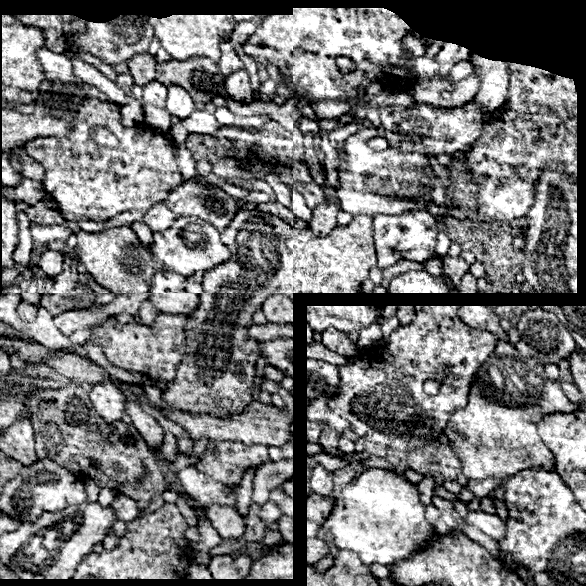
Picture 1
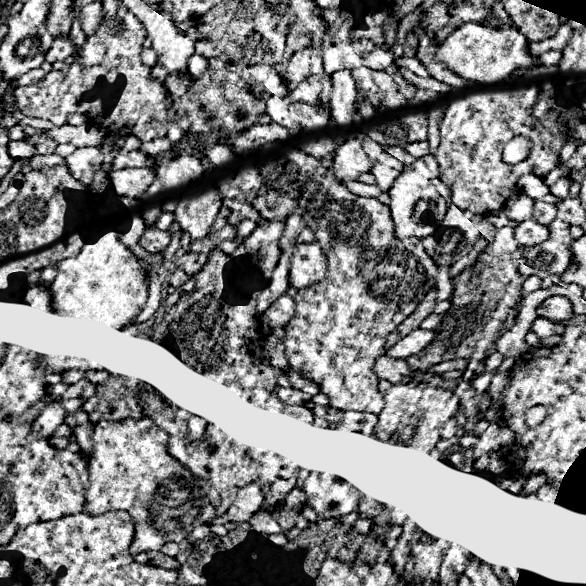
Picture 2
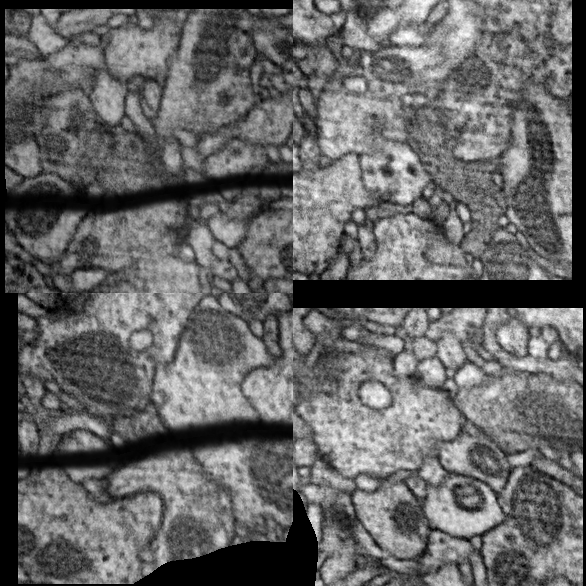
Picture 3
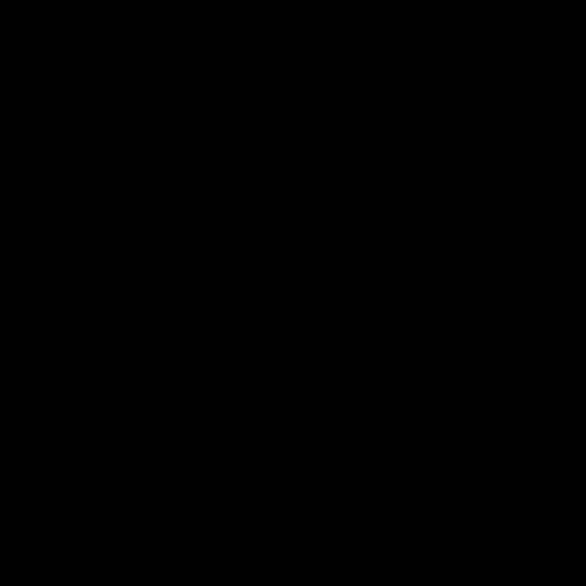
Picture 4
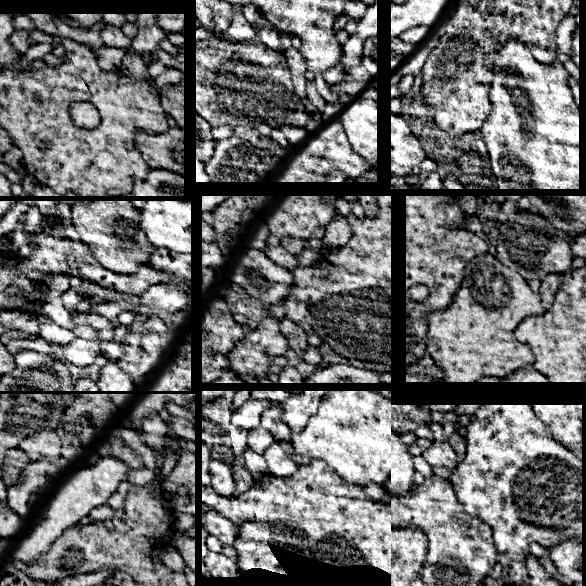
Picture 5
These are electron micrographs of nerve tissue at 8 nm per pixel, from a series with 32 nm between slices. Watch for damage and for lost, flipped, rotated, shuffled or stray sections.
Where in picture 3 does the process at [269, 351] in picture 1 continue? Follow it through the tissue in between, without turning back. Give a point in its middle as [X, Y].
[291, 50]

